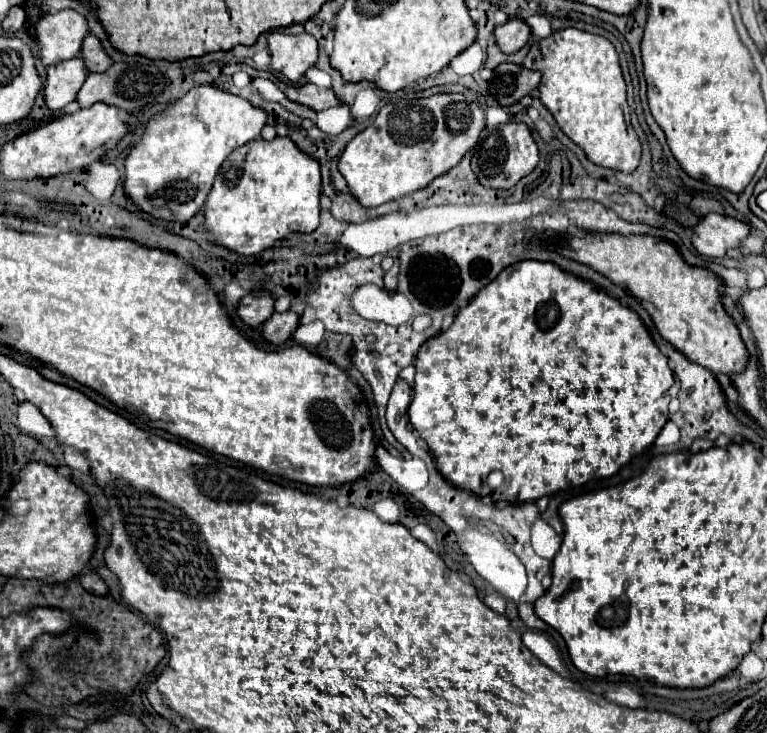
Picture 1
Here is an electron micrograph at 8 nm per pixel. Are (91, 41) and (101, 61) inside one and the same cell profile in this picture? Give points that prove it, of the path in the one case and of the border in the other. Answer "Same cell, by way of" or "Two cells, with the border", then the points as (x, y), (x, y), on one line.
Same cell, by way of (96, 51)

